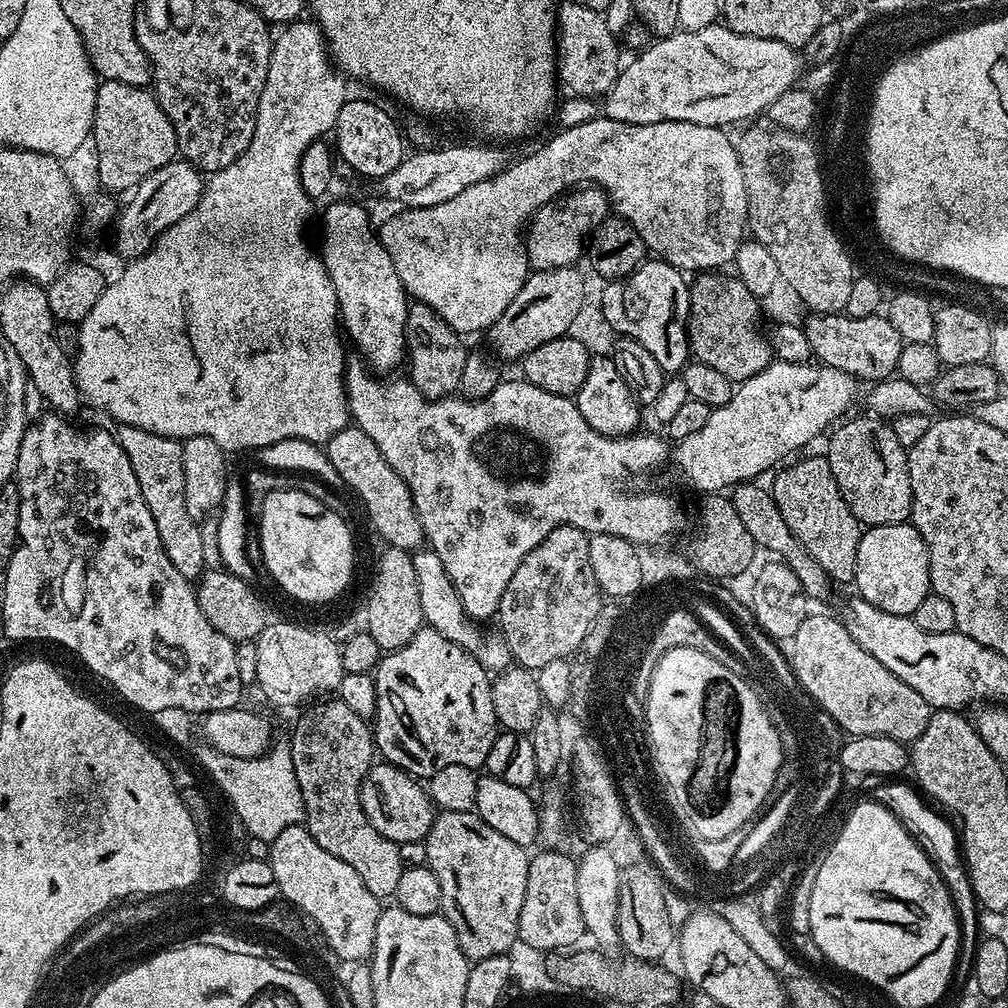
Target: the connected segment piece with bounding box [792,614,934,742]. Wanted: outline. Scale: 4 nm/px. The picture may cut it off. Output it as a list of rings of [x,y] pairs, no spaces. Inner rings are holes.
[[[809,614],[802,622],[802,630],[792,644],[792,653],[796,656],[796,665],[792,673],[798,678],[800,685],[819,702],[823,715],[834,718],[838,726],[849,737],[885,736],[901,742],[911,742],[926,730],[926,722],[930,722],[934,709],[918,694],[918,690],[910,690],[902,678],[890,674],[874,654],[862,650],[854,638],[850,638],[850,630],[846,630],[844,621],[832,616],[815,616]]]

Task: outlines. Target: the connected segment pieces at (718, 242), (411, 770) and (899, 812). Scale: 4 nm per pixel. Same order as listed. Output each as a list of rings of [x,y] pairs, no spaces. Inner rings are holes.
[[[600,114],[596,119],[587,120],[578,126],[560,128],[553,140],[546,141],[541,148],[536,149],[529,156],[524,156],[521,160],[513,159],[508,167],[499,172],[497,176],[486,178],[486,182],[478,182],[474,186],[466,186],[466,190],[462,190],[462,194],[457,194],[454,198],[447,199],[446,202],[438,202],[438,206],[400,210],[397,216],[392,216],[384,225],[379,225],[378,235],[385,248],[388,249],[388,257],[394,262],[394,270],[398,270],[398,278],[409,297],[413,301],[430,306],[430,310],[437,312],[455,332],[461,334],[480,331],[483,333],[491,328],[494,322],[498,322],[498,318],[502,318],[506,306],[510,306],[510,302],[514,302],[514,294],[518,294],[518,290],[522,290],[522,286],[530,275],[524,237],[526,225],[543,204],[551,202],[565,190],[583,185],[585,182],[591,182],[607,193],[615,213],[634,225],[645,247],[653,255],[688,274],[691,273],[690,271],[692,274],[701,271],[715,271],[726,267],[724,265],[727,263],[729,265],[735,261],[737,250],[745,235],[743,232],[746,232],[748,228],[748,195],[746,194],[745,176],[742,174],[739,151],[733,139],[731,142],[723,132],[725,131],[721,127],[708,127],[677,120],[646,124],[624,123]]]
[[[425,626],[406,646],[381,655],[374,675],[374,743],[387,763],[417,778],[430,778],[451,764],[484,768],[498,725],[490,673],[471,653]]]
[[[900,782],[881,783],[884,785],[877,790],[875,799],[881,806],[893,812],[896,819],[903,824],[904,829],[922,845],[932,863],[935,864],[936,871],[944,879],[944,884],[948,887],[948,892],[952,896],[952,904],[956,908],[956,919],[960,921],[960,951],[956,953],[956,969],[952,971],[952,984],[958,986],[958,984],[965,983],[964,985],[967,985],[972,974],[972,963],[978,943],[976,932],[978,933],[980,928],[980,916],[976,895],[972,889],[972,883],[968,880],[968,870],[962,859],[961,837],[957,829],[956,832],[952,829],[953,821],[947,815],[939,816],[935,812],[937,809],[911,783],[910,785],[896,783]]]

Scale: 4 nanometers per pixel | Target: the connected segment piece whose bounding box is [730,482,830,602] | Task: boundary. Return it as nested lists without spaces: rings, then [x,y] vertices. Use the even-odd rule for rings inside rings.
[[[741,482],[731,489],[730,501],[753,542],[761,549],[769,548],[773,552],[771,554],[773,557],[779,558],[794,572],[808,600],[815,602],[815,600],[826,599],[828,587],[830,587],[826,570],[822,570],[822,566],[818,566],[818,562],[814,562],[814,558],[810,558],[806,546],[802,546],[802,542],[798,542],[798,538],[794,538],[790,526],[786,526],[786,522],[782,518],[782,510],[778,510],[778,506],[774,502],[771,491],[765,485],[763,488],[760,482]]]

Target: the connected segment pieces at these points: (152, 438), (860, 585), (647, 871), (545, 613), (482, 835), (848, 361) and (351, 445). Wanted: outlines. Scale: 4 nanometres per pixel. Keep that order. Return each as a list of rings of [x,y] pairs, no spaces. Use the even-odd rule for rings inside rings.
[[[129,424],[119,425],[114,435],[122,450],[126,450],[130,466],[134,466],[138,490],[142,490],[142,498],[146,498],[146,507],[150,509],[150,518],[154,518],[154,526],[158,526],[158,538],[162,542],[162,550],[166,550],[166,558],[170,558],[174,570],[178,570],[182,578],[189,582],[198,581],[206,568],[202,558],[204,528],[198,523],[197,517],[186,510],[186,474],[182,470],[183,443]]]
[[[911,522],[869,527],[861,535],[854,588],[863,600],[890,614],[911,616],[922,598],[930,595],[931,587],[928,551],[922,534],[918,534]]]
[[[632,864],[620,874],[620,893],[618,894],[617,928],[621,936],[623,951],[633,960],[663,961],[664,955],[674,948],[674,925],[670,922],[670,914],[666,914],[666,888],[659,875],[651,867],[643,868],[640,864]]]
[[[563,524],[550,532],[522,560],[510,583],[503,591],[496,615],[500,634],[509,646],[513,661],[523,668],[529,664],[544,667],[548,662],[569,659],[581,649],[591,624],[604,605],[604,595],[598,586],[590,563],[589,533],[584,529]]]
[[[441,811],[436,819],[432,821],[428,836],[422,841],[426,846],[428,855],[427,867],[436,873],[438,886],[442,886],[442,902],[440,903],[440,912],[454,926],[454,934],[458,934],[458,946],[462,946],[462,954],[469,962],[475,962],[482,958],[494,958],[511,953],[512,947],[518,944],[518,914],[522,910],[522,898],[526,898],[526,874],[528,873],[528,861],[530,859],[529,849],[518,846],[518,842],[510,842],[510,838],[498,834],[494,826],[486,826],[486,822],[475,811],[470,812],[445,812]]]
[[[825,312],[807,318],[809,320],[803,321],[802,327],[810,342],[812,355],[819,363],[834,366],[855,376],[860,382],[887,380],[896,372],[902,341],[898,330],[890,326],[887,315],[877,314],[852,320],[843,314]]]
[[[355,426],[338,430],[338,434],[328,439],[326,453],[345,485],[349,489],[352,487],[360,495],[360,500],[364,503],[377,534],[385,540],[385,545],[416,550],[425,543],[424,527],[412,507],[412,495],[406,482],[382,456],[382,450],[378,450],[370,434]]]

